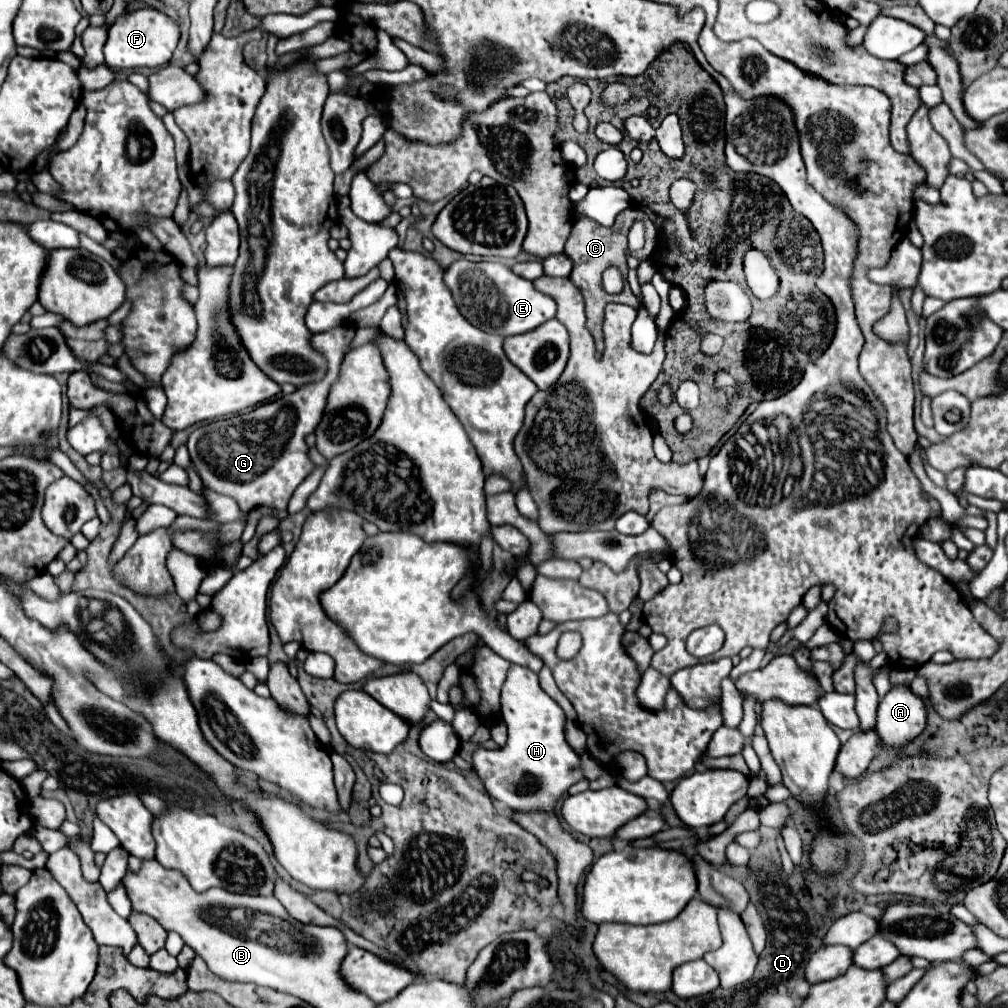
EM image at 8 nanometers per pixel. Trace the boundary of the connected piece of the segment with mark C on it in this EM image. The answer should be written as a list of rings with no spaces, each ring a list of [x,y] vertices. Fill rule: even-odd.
[[[628,208],[628,210],[620,212],[620,214],[616,216],[616,222],[614,222],[612,228],[600,226],[598,222],[594,222],[594,220],[590,220],[590,218],[578,218],[578,220],[574,222],[572,234],[570,234],[568,242],[566,242],[566,254],[568,254],[570,260],[574,262],[570,280],[572,280],[572,282],[580,288],[580,292],[584,294],[586,318],[588,318],[586,326],[588,326],[588,330],[592,332],[592,336],[594,336],[594,340],[596,340],[596,350],[598,350],[598,352],[604,350],[604,348],[602,348],[602,346],[604,346],[604,338],[602,338],[604,306],[606,306],[608,302],[632,304],[634,308],[640,306],[638,298],[632,294],[632,290],[630,290],[630,286],[628,286],[626,280],[624,280],[624,290],[622,290],[618,296],[610,296],[610,294],[604,292],[604,288],[602,288],[602,272],[604,272],[606,268],[610,268],[610,266],[618,266],[620,272],[622,272],[622,276],[626,278],[626,274],[628,274],[628,262],[626,262],[626,260],[628,260],[628,230],[630,230],[630,226],[632,226],[636,220],[642,220],[644,226],[646,226],[646,244],[644,244],[642,250],[632,252],[632,254],[638,256],[638,258],[644,254],[642,258],[648,258],[648,256],[652,254],[652,250],[654,250],[654,224],[652,224],[652,222],[648,220],[648,216],[646,216],[642,210],[638,210],[638,208]]]

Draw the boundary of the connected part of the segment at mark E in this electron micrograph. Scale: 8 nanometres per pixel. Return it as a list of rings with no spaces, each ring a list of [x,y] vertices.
[[[456,260],[444,270],[444,282],[454,296],[460,314],[476,328],[498,336],[516,336],[530,332],[556,316],[556,302],[538,292],[534,284],[516,276],[500,262],[468,262]]]

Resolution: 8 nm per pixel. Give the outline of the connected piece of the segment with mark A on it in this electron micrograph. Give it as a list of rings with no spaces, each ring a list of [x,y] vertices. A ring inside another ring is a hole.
[[[896,684],[878,704],[876,732],[888,746],[902,748],[926,726],[924,700],[910,686]]]

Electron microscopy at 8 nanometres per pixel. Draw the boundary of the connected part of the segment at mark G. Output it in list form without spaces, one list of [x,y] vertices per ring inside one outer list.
[[[348,324],[312,336],[312,346],[316,346],[316,350],[320,350],[328,360],[328,374],[324,380],[300,386],[294,394],[262,404],[248,414],[214,420],[190,434],[186,444],[190,460],[208,490],[232,496],[238,500],[242,512],[250,512],[256,506],[276,506],[278,510],[286,510],[294,490],[316,468],[308,456],[304,438],[312,434],[322,420],[322,410],[326,408],[330,386],[338,380],[342,358],[354,340],[356,324]]]

